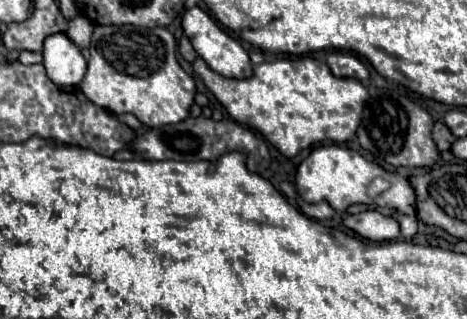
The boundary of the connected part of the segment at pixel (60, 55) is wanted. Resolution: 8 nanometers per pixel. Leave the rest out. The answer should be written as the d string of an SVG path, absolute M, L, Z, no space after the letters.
M53 33L45 39L43 65L55 85L77 85L87 69L81 49L65 33Z

